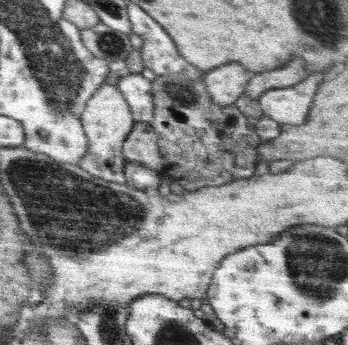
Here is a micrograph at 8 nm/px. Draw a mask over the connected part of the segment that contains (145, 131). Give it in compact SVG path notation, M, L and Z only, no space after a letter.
M135 123L131 133L123 143L123 155L126 161L141 163L160 174L165 171L164 163L159 153L157 133L150 124Z

